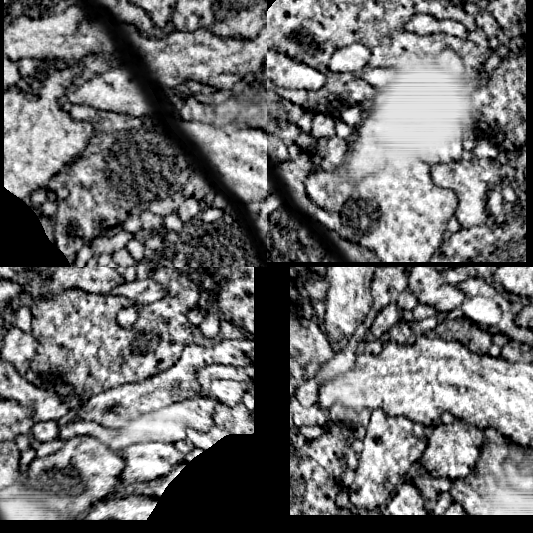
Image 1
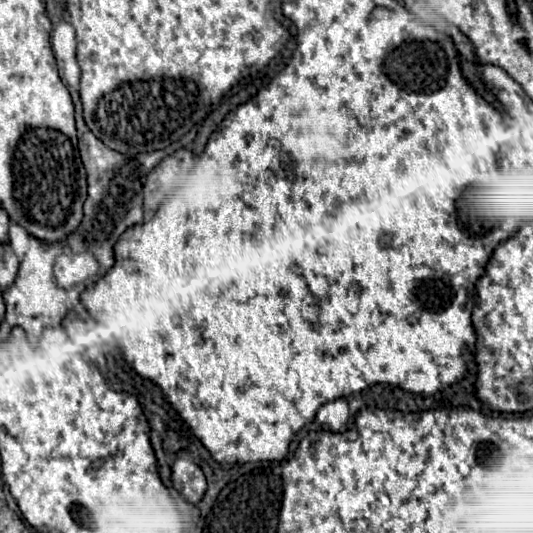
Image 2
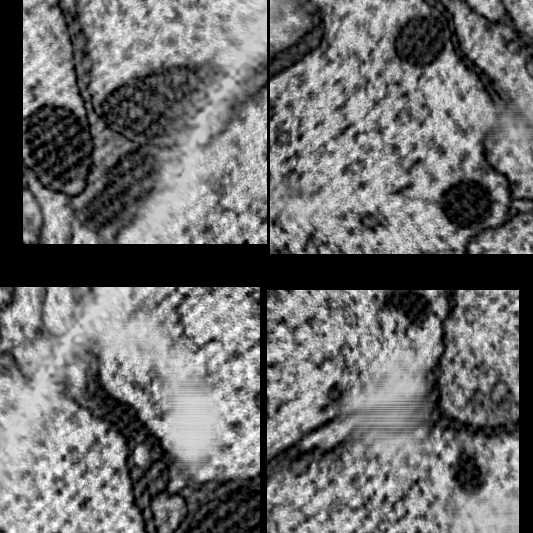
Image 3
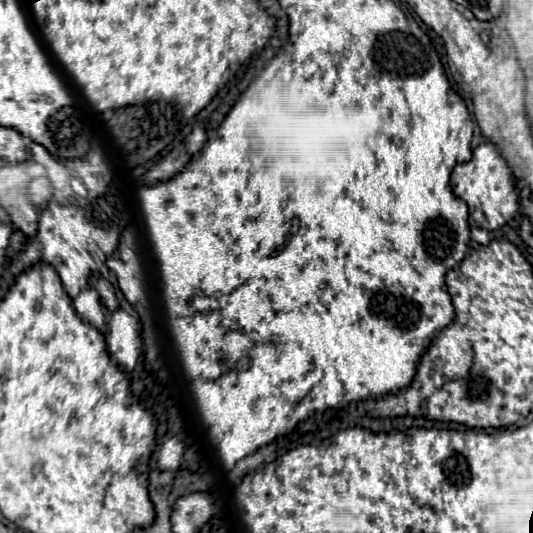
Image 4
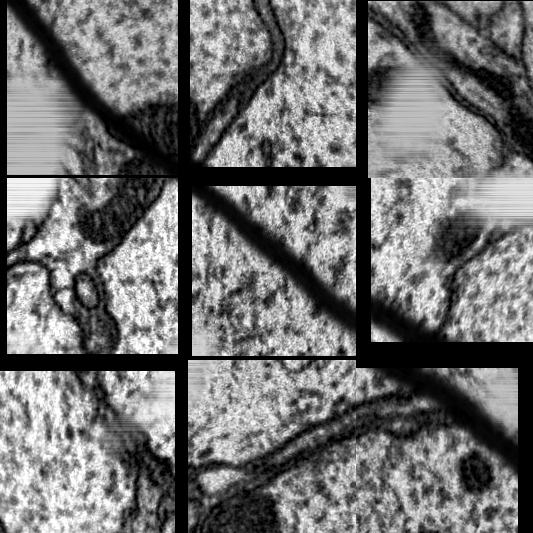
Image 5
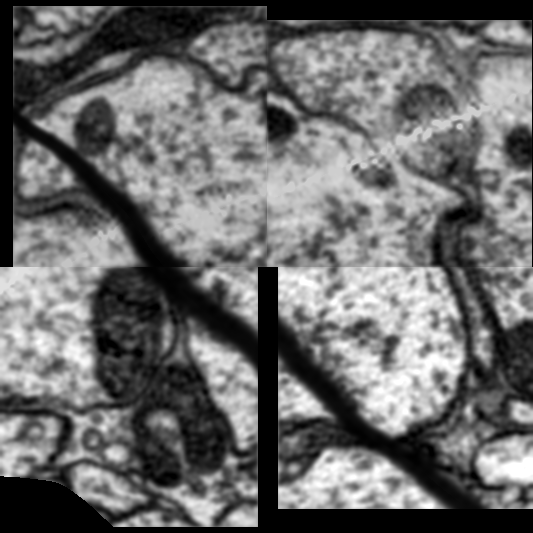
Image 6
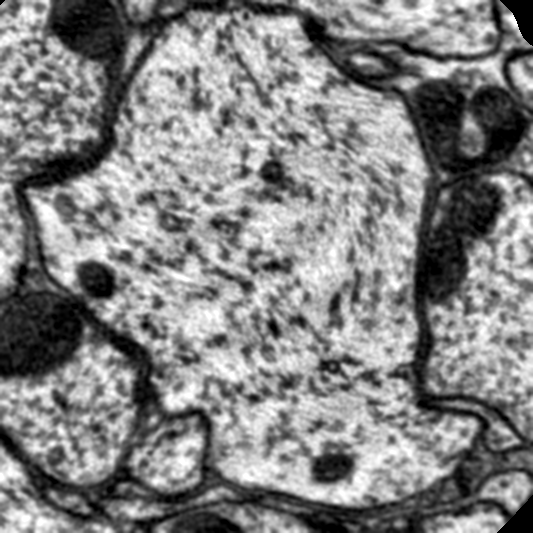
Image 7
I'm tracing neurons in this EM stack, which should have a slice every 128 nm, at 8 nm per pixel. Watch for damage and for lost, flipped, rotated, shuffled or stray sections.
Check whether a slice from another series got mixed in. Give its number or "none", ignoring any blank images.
1

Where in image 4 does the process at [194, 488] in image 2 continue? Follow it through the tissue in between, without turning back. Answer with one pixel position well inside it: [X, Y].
[193, 509]

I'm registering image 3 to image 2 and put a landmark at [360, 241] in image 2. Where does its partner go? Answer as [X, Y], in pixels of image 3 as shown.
[346, 225]

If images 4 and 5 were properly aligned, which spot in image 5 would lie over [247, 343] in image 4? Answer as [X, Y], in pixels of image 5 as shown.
[301, 341]

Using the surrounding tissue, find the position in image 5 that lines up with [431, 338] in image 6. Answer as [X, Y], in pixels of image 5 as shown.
[239, 434]

